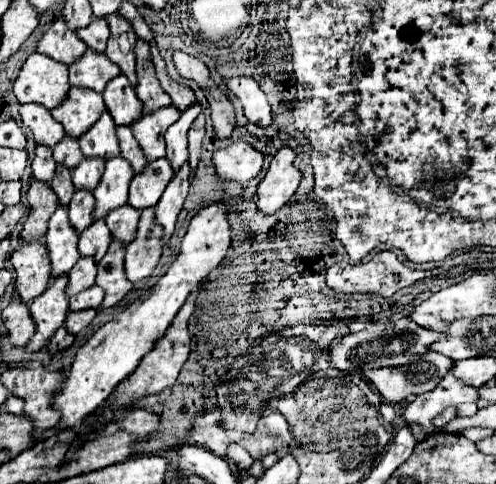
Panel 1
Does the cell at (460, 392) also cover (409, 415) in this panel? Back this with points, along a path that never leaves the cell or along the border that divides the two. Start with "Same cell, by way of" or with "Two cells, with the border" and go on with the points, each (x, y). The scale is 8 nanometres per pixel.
Same cell, by way of (415, 413)

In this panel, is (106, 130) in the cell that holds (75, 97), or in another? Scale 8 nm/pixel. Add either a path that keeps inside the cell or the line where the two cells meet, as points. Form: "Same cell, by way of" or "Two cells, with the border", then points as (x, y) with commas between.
Two cells, with the border (78, 138), (82, 136), (82, 133), (85, 133), (88, 129), (92, 128), (92, 125), (94, 125), (94, 123), (98, 121), (100, 115), (105, 110)

